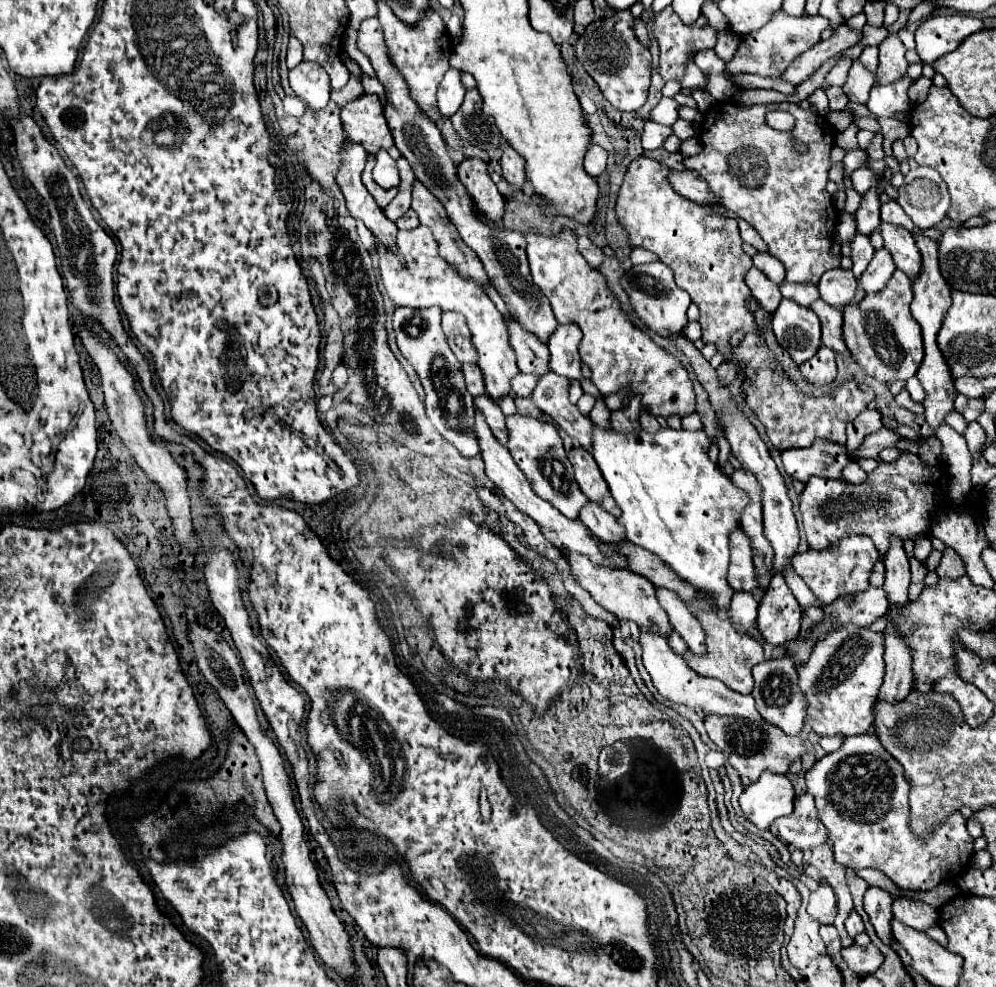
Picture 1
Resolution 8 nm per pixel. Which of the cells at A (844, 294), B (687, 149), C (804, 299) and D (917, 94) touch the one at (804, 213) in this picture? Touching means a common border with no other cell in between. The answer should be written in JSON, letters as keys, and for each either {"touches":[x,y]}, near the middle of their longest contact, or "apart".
{"A":{"touches":[825,271]},"B":{"touches":[698,152]},"C":{"touches":[800,281]},"D":"apart"}

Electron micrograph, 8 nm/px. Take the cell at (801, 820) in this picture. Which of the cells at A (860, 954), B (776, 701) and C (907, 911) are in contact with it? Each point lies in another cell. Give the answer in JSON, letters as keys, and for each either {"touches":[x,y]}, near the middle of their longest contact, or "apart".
{"A":"apart","B":"apart","C":"apart"}

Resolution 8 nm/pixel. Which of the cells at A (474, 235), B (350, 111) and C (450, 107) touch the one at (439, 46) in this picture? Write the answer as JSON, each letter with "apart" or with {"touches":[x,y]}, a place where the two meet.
{"A":{"touches":[402,74]},"B":"apart","C":{"touches":[437,91]}}

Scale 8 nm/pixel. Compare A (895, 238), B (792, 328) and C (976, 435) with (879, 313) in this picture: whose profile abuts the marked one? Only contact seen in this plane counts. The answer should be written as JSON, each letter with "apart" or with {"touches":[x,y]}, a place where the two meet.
{"A":{"touches":[905,274]},"B":"apart","C":"apart"}

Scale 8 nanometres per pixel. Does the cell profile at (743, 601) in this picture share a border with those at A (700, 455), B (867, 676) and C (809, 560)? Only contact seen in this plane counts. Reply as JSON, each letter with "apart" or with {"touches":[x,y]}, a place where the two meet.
{"A":{"touches":[730,602]},"B":"apart","C":"apart"}

